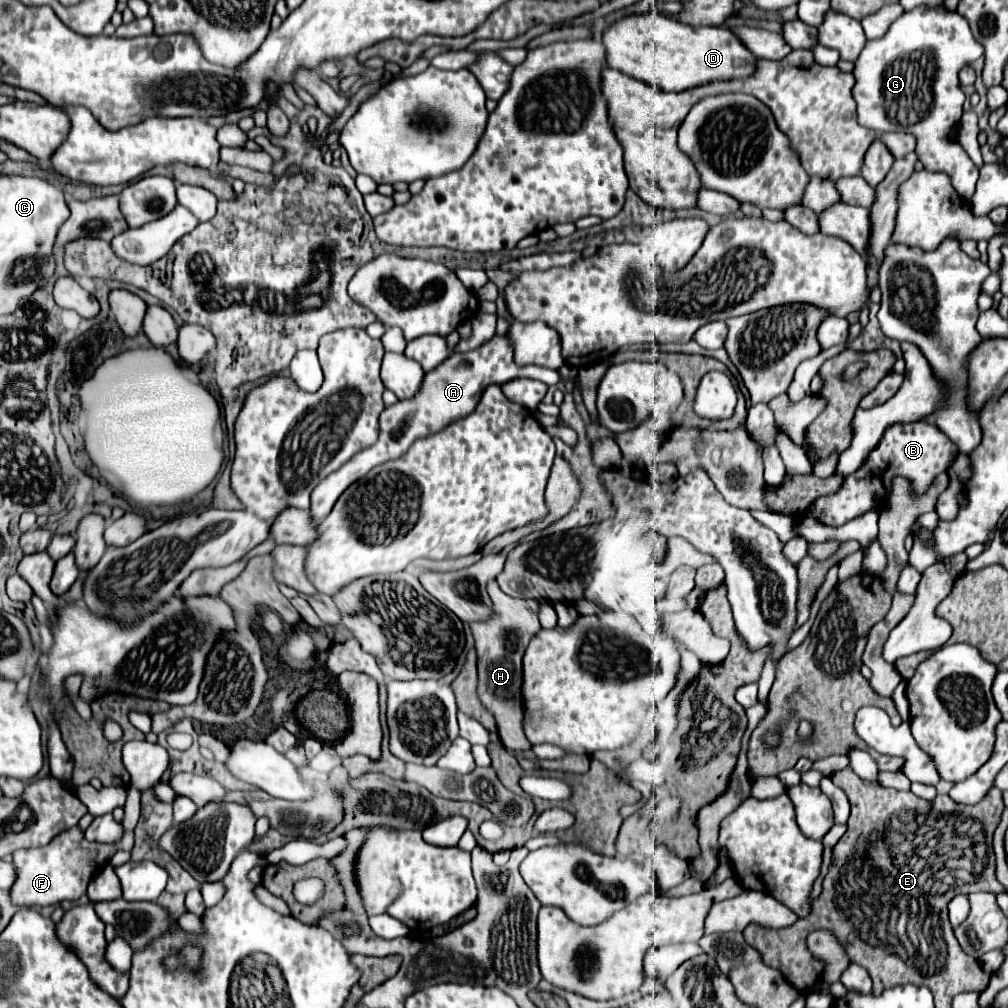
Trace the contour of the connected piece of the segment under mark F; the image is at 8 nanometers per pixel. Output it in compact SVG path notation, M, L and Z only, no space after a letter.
M130 787L128 789L128 799L124 805L124 837L116 845L102 845L102 843L88 843L78 827L72 827L70 831L64 831L50 841L46 847L36 847L36 849L18 849L14 851L14 867L16 867L16 883L10 891L12 901L20 907L32 907L32 905L56 905L62 901L76 901L86 893L86 887L90 879L96 875L96 871L108 863L108 859L118 851L126 849L130 851L134 847L134 825L138 823L140 817L140 789Z

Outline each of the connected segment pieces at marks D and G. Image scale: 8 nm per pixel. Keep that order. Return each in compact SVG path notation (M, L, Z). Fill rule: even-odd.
M664 13L630 15L602 33L608 65L634 79L652 83L662 91L686 91L710 81L732 81L750 77L756 69L756 55L726 27L688 27Z
M918 5L916 9L902 13L890 25L884 37L868 41L854 67L856 85L852 93L858 105L858 123L874 131L912 133L918 141L916 153L920 161L924 163L924 167L928 171L946 173L952 179L952 185L958 191L958 195L966 201L970 201L974 193L976 181L978 181L978 169L968 157L968 153L962 149L962 145L952 143L948 139L948 133L958 127L960 117L962 117L962 107L964 107L964 93L960 91L958 71L964 65L974 63L982 55L984 55L984 49L982 45L978 45L978 41L974 41L968 21L964 17L948 11L944 5L938 5L938 7Z

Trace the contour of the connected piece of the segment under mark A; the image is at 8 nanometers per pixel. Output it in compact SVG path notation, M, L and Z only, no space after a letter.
M496 335L490 341L486 341L484 345L480 345L478 349L468 351L468 353L452 353L442 365L438 365L434 371L424 375L424 383L422 383L422 389L418 391L418 397L398 401L396 405L390 405L382 411L378 441L374 445L358 451L346 465L342 465L338 471L334 471L330 477L326 477L312 491L310 513L312 513L314 521L320 523L332 511L334 503L346 491L346 487L352 485L354 481L358 481L360 477L364 477L372 467L402 457L416 439L436 433L442 427L446 427L448 423L452 423L454 419L466 417L470 411L474 411L486 385L492 385L492 383L502 385L516 377L538 379L546 385L556 385L560 381L558 371L552 371L552 369L546 369L540 365L518 365L514 361L514 347L512 347L512 339L508 335Z

